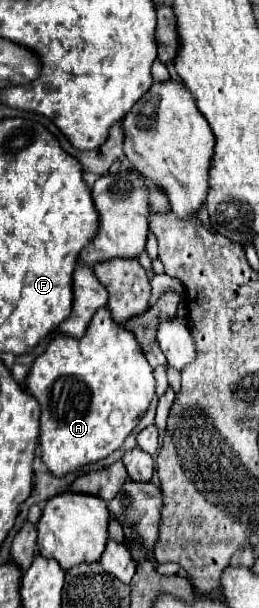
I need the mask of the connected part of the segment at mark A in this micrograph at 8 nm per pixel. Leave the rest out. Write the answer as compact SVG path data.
M101 307L89 321L87 333L81 339L67 335L51 339L47 349L33 361L25 391L29 391L41 407L41 459L53 475L63 477L81 465L105 459L123 445L125 437L135 429L155 395L155 377L135 335L123 325L113 323L109 311Z

